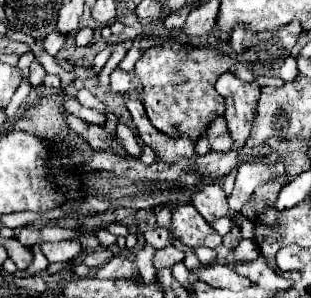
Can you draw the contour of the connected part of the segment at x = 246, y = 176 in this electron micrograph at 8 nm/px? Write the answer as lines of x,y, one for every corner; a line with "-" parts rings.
263,162
241,164
239,170
237,170
235,188
233,188
231,196
229,196
229,208
239,212
243,208
243,204
251,198
253,190
259,184
265,184
267,180
271,180
275,176
283,176
283,172
285,172
283,164
273,164
273,166
267,166

